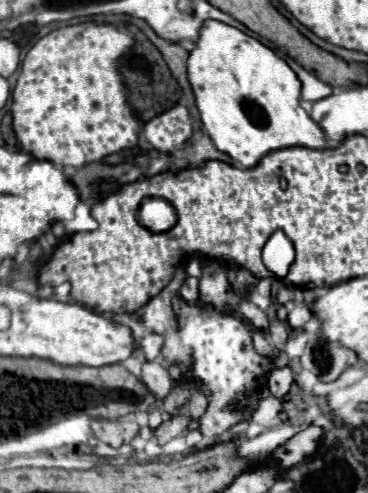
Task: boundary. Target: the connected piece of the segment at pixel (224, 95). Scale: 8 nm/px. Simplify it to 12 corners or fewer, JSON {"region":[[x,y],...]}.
{"region":[[204,21],[188,57],[202,125],[242,167],[324,149],[272,49]]}

